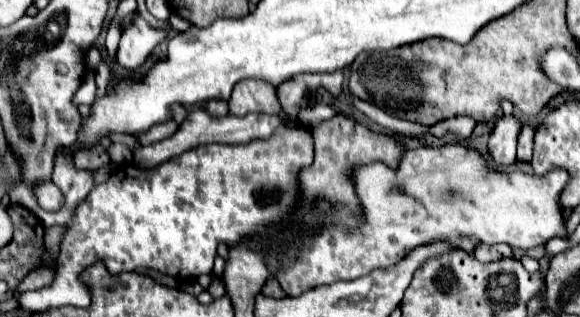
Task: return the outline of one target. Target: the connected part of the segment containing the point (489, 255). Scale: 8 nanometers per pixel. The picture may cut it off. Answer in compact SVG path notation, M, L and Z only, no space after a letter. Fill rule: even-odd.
M500 243L500 245L478 245L474 257L476 257L478 261L482 261L482 263L492 263L492 261L496 261L496 259L514 257L514 251L512 251L512 247L502 245L502 243Z

